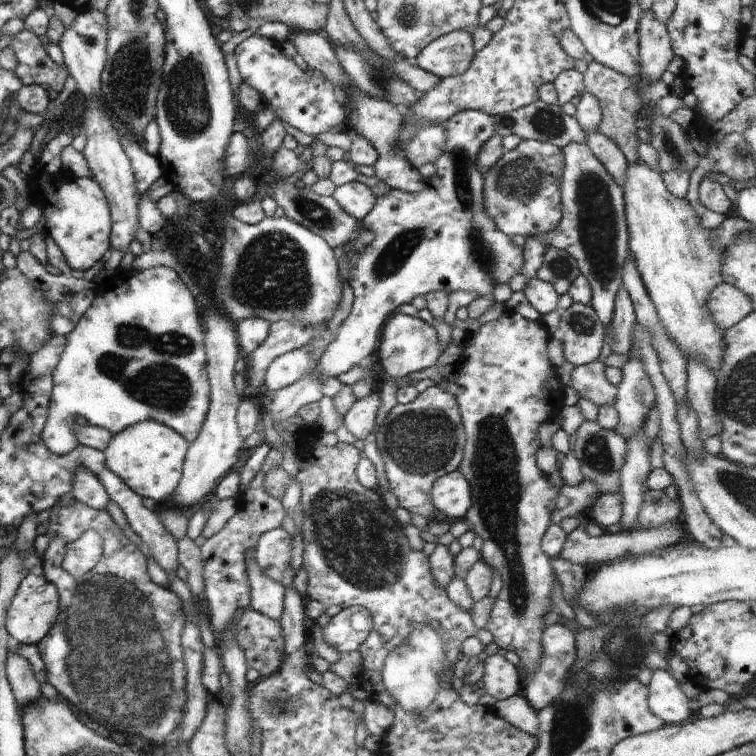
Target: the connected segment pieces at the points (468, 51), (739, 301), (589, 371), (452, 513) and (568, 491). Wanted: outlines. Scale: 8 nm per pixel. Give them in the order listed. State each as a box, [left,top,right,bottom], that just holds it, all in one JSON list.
[[411,30,474,79],[706,282,754,330],[571,360,617,406],[431,468,472,520],[550,480,600,524]]

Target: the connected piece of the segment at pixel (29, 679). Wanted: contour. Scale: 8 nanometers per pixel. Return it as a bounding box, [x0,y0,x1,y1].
[5,651,42,710]

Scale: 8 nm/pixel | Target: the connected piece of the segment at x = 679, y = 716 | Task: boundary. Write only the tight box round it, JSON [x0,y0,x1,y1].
[648,670,690,725]

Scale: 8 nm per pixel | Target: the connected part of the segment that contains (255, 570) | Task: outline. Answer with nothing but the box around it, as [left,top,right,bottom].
[246,552,285,620]

